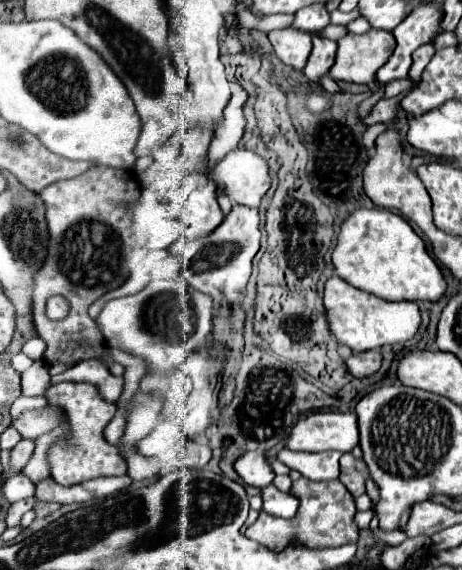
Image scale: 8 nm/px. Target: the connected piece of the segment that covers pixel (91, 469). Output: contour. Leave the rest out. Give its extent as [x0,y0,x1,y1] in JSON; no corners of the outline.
[46,382,126,486]

